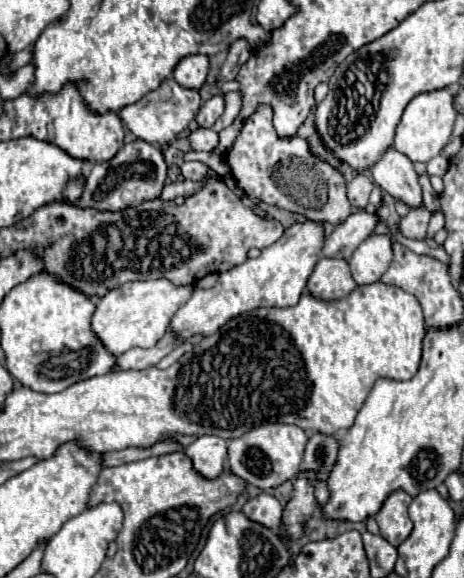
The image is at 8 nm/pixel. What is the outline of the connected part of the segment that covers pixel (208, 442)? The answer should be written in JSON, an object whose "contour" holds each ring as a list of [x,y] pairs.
{"contour":[[[204,434],[186,448],[186,454],[192,458],[194,468],[202,472],[202,476],[214,478],[220,476],[226,464],[226,448],[228,442],[224,438]]]}

